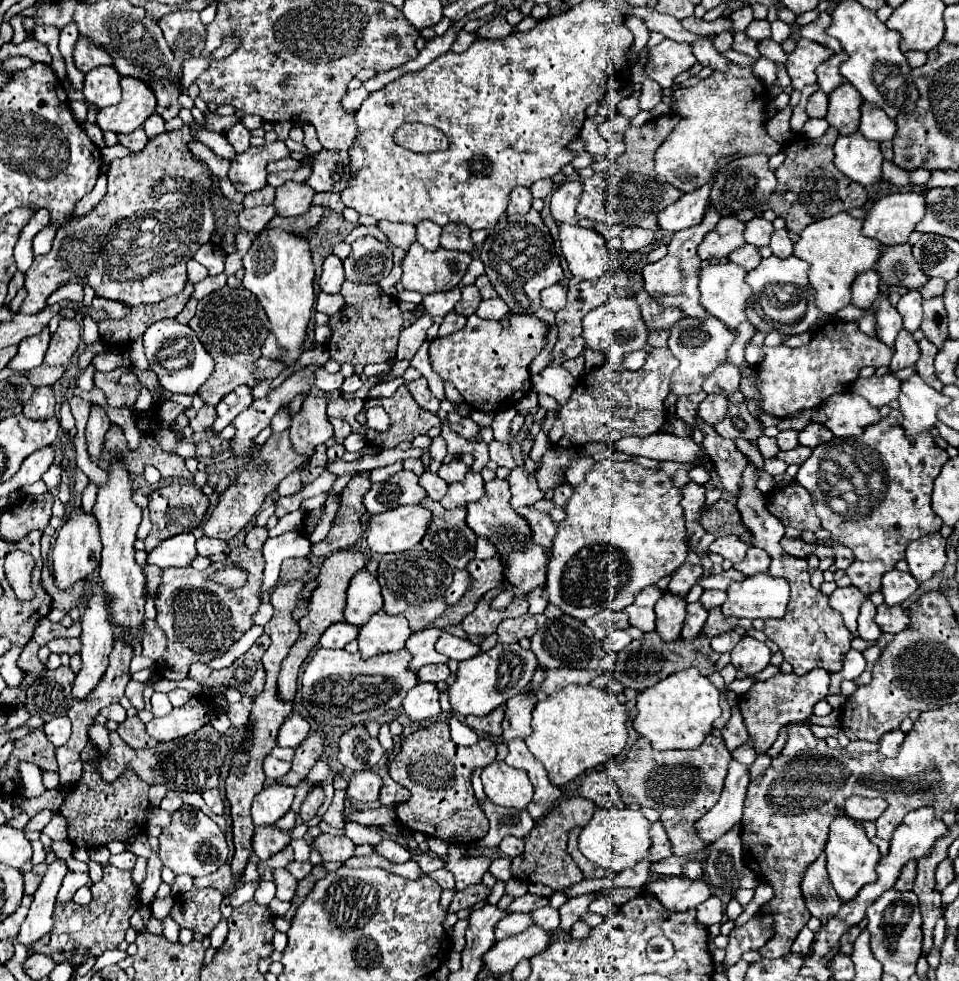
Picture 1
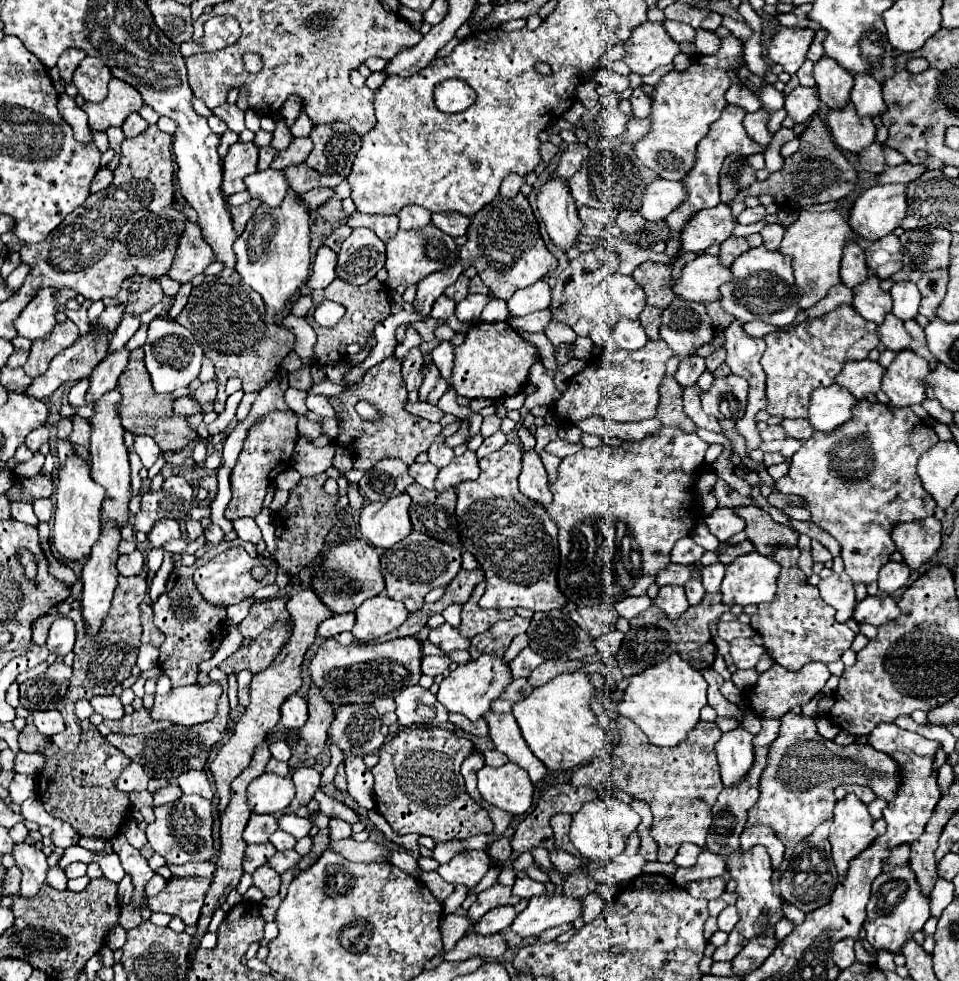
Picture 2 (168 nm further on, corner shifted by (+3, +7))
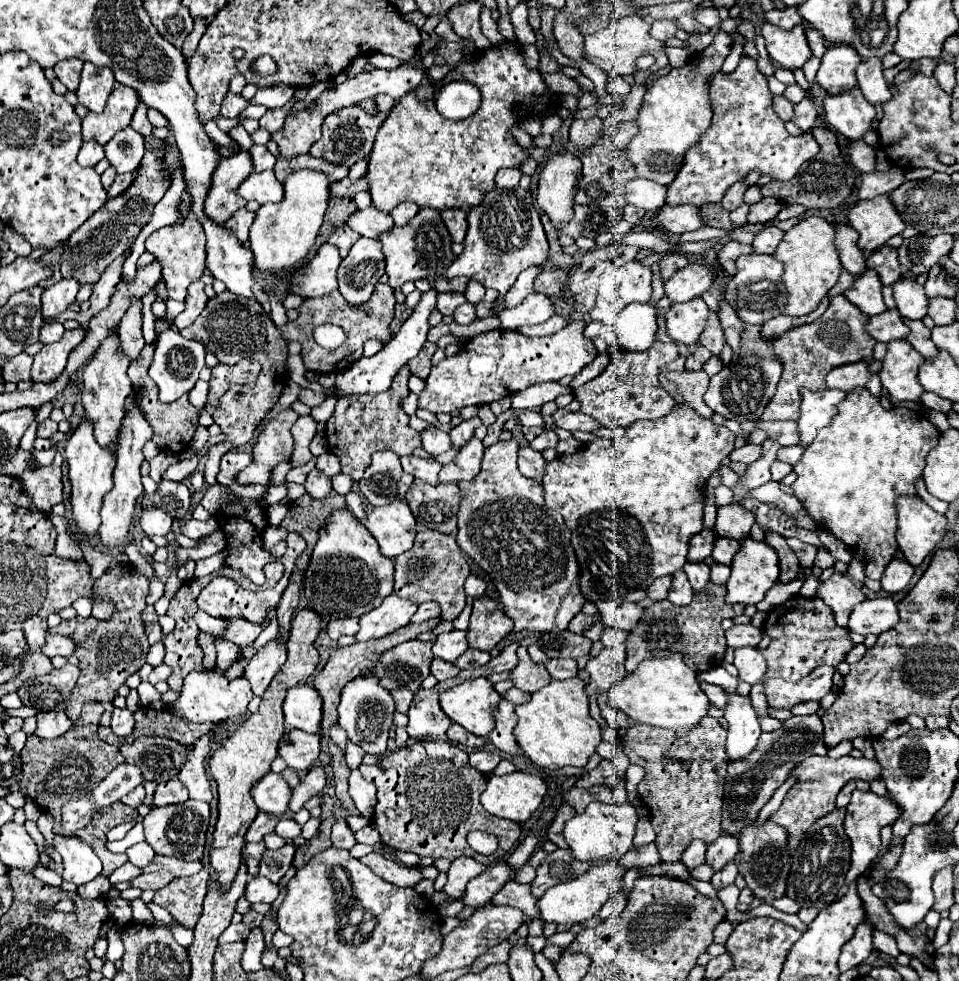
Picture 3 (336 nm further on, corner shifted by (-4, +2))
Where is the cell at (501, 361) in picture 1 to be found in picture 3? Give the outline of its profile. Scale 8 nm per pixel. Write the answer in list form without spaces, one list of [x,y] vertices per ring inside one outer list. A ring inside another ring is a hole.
[[[571,319],[561,331],[549,337],[527,337],[519,331],[507,329],[495,329],[473,337],[457,355],[443,357],[431,369],[425,377],[425,389],[419,393],[417,405],[435,415],[451,413],[467,405],[483,405],[503,399],[535,383],[575,377],[597,355],[593,341],[583,333],[585,327],[587,323],[583,319]]]

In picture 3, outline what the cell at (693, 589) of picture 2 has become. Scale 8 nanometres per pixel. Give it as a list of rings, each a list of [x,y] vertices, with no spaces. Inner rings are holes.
[[[685,563],[683,571],[687,573],[691,587],[695,593],[699,593],[707,583],[709,583],[709,567],[705,563]]]

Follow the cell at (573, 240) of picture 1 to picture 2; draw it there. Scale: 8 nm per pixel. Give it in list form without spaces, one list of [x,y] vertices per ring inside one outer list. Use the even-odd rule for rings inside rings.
[[[560,178],[548,180],[538,194],[538,210],[558,252],[570,254],[570,250],[576,250],[580,216],[576,216],[576,200],[570,196],[566,182]]]

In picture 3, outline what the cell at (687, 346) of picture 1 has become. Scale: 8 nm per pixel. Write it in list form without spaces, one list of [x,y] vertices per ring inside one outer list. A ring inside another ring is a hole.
[[[695,297],[695,301],[687,301],[687,303],[673,303],[665,313],[669,337],[685,345],[697,343],[699,335],[705,329],[707,313],[709,307],[701,297]]]

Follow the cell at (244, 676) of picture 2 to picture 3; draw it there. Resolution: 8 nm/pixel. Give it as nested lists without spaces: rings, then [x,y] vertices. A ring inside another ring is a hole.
[[[287,635],[271,639],[265,647],[261,647],[245,665],[245,677],[253,687],[255,695],[263,695],[265,689],[269,687],[271,679],[283,665],[287,657]]]

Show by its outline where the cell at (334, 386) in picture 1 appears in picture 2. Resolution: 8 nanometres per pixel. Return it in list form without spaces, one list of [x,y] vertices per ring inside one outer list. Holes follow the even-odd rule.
[[[286,316],[282,324],[296,334],[296,344],[294,352],[300,356],[304,366],[312,366],[316,362],[314,356],[314,344],[316,344],[316,332],[314,328],[306,322],[306,318],[296,318],[296,316]]]

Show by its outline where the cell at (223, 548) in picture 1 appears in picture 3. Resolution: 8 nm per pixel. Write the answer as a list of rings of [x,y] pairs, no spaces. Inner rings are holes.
[[[189,517],[189,519],[185,519],[183,525],[181,525],[181,533],[183,533],[185,537],[189,537],[189,539],[201,539],[201,537],[209,535],[209,533],[215,531],[215,529],[219,529],[219,523],[217,523],[215,517],[211,517],[209,521],[197,521],[197,519]]]

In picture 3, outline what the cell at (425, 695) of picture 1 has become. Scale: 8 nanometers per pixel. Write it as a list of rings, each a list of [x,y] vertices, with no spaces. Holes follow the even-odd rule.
[[[439,689],[417,691],[407,711],[407,733],[413,739],[439,739],[451,727],[451,719],[439,707]]]

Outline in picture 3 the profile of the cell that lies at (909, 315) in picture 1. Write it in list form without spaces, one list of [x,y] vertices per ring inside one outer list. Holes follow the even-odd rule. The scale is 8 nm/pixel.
[[[901,279],[893,285],[893,299],[897,311],[905,319],[923,319],[927,315],[927,297],[923,285],[915,279]]]

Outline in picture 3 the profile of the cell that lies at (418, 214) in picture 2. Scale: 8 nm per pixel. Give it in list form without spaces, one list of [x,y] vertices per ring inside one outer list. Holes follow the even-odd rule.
[[[403,201],[401,205],[397,205],[389,215],[393,217],[393,221],[395,221],[395,225],[397,227],[401,227],[401,225],[405,225],[415,213],[419,211],[419,207],[413,203],[413,201]]]

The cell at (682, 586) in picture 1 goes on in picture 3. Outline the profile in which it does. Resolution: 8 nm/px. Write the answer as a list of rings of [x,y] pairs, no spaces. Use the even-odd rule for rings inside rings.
[[[703,529],[703,531],[697,533],[695,537],[691,537],[687,561],[699,563],[699,561],[703,561],[705,557],[709,557],[709,555],[711,555],[711,549],[713,549],[713,541],[715,541],[715,533],[713,533],[711,529]]]

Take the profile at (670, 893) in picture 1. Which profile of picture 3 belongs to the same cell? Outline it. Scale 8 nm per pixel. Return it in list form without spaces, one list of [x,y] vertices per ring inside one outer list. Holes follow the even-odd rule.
[[[721,835],[707,849],[707,863],[719,871],[727,861],[731,861],[739,853],[739,839]]]

